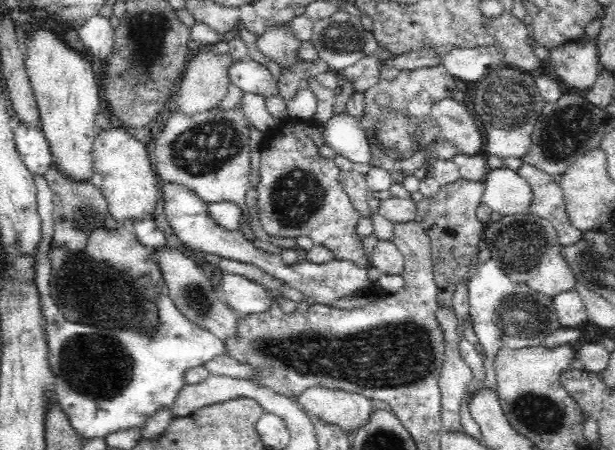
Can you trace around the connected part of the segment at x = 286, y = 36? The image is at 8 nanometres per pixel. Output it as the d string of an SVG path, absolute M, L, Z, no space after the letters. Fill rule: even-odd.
M285 22L277 28L265 28L265 32L261 36L255 36L257 47L261 53L276 61L281 69L301 62L296 56L298 48L303 42L297 40L296 36L288 30L288 24L289 22Z

